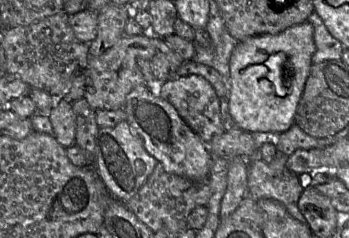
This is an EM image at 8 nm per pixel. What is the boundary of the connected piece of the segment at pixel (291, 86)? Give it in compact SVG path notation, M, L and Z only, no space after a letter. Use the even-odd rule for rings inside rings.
M308 21L278 34L261 34L238 41L230 63L229 113L237 126L250 133L282 133L294 124L294 117L312 66L316 46L314 28Z

